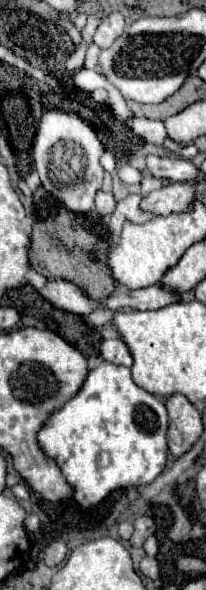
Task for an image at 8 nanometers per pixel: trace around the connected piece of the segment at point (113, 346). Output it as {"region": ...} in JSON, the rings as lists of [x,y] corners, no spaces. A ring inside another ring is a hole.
{"region":[[[107,339],[101,343],[101,357],[109,363],[115,365],[125,365],[131,367],[131,353],[127,351],[127,347],[123,347],[121,339]]]}

